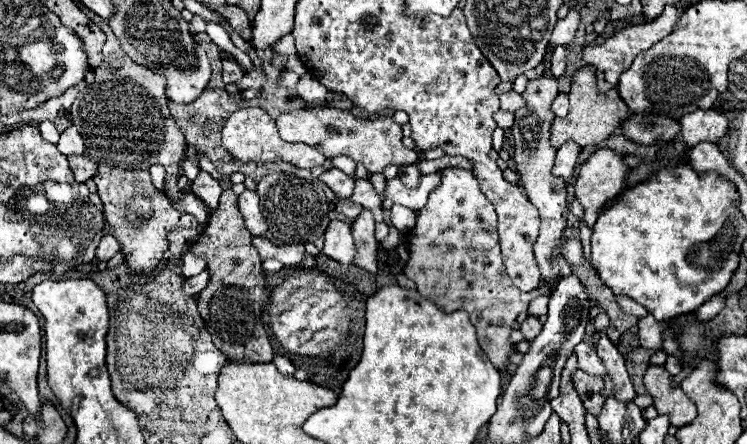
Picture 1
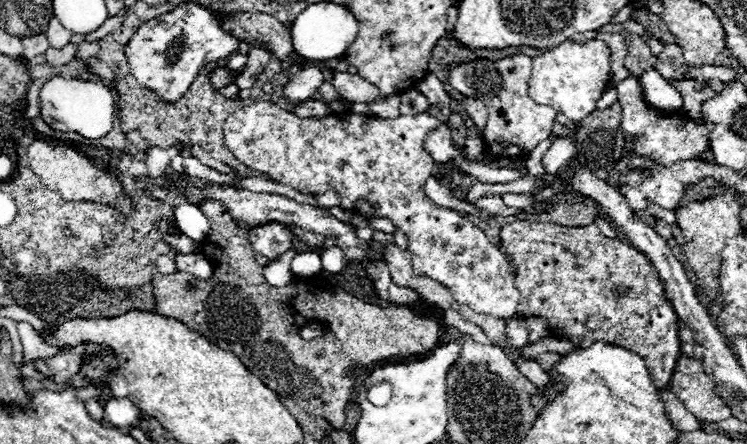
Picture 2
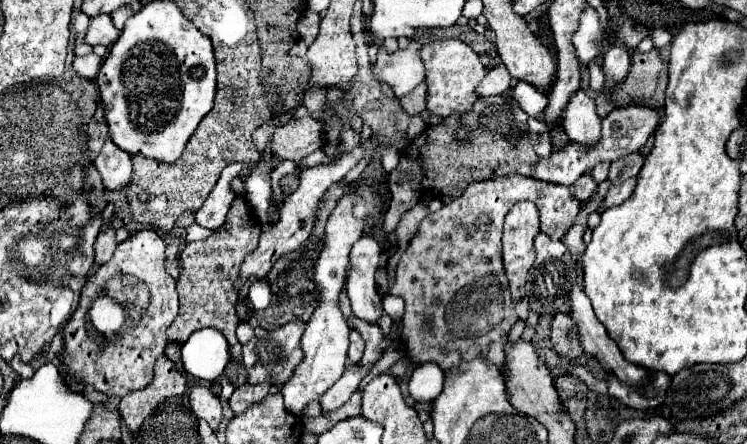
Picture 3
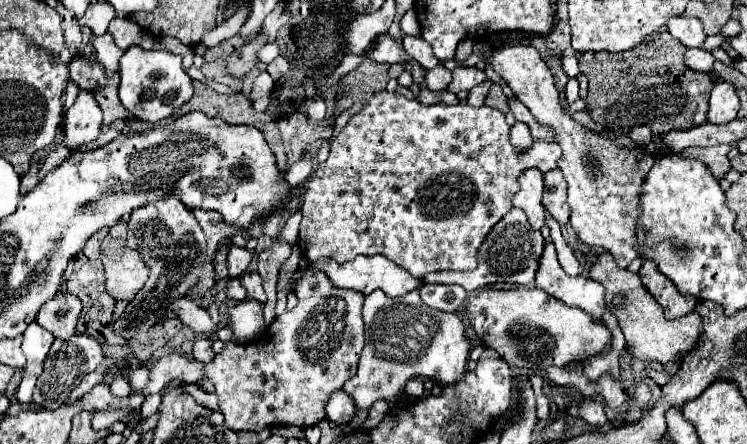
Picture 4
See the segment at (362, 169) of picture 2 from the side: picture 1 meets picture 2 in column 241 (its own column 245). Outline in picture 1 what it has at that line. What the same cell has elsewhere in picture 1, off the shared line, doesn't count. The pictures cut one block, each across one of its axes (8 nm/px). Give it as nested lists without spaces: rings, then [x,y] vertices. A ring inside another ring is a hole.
[[[242,108],[234,112],[222,130],[222,146],[236,158],[244,162],[256,162],[264,164],[270,160],[284,160],[290,164],[296,164],[298,168],[312,170],[314,166],[322,166],[326,162],[326,156],[320,154],[316,148],[308,144],[288,144],[278,136],[278,128],[274,120],[262,110],[262,108]]]

